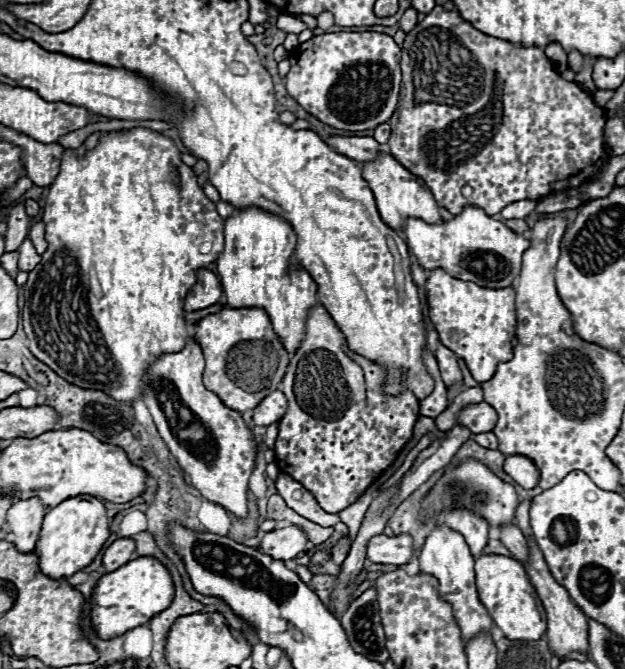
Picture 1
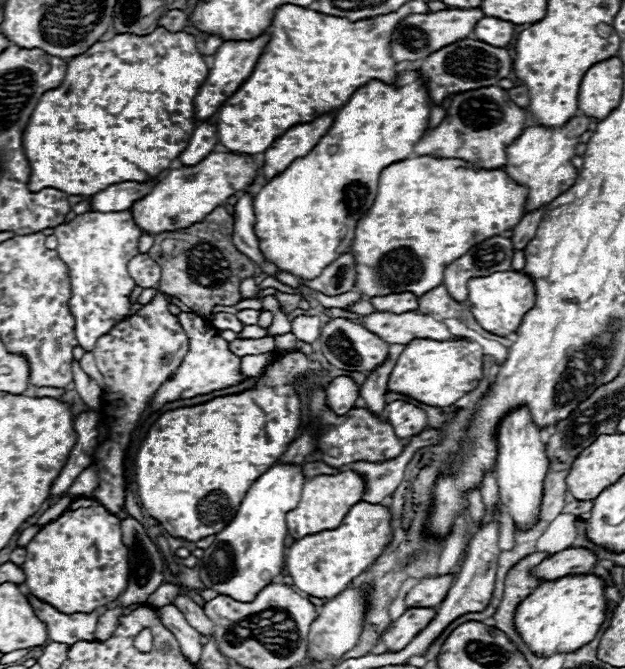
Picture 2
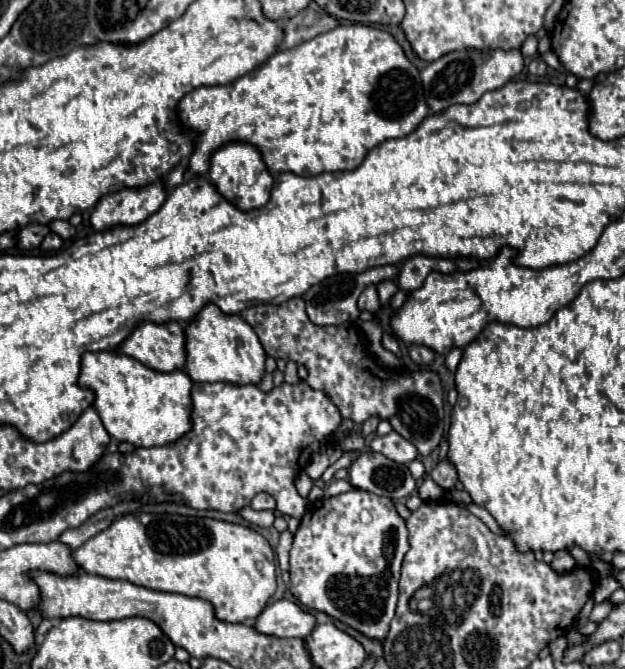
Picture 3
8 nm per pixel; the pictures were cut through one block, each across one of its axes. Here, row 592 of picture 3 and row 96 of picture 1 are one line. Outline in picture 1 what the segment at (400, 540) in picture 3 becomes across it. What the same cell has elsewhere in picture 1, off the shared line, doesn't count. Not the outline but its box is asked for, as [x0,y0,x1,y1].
[286,32,400,130]

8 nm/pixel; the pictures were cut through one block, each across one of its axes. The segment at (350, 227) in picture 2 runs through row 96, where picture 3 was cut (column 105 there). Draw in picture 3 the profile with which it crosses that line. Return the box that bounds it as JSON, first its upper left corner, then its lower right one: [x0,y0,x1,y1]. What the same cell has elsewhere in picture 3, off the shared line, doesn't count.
[78,350,192,446]

